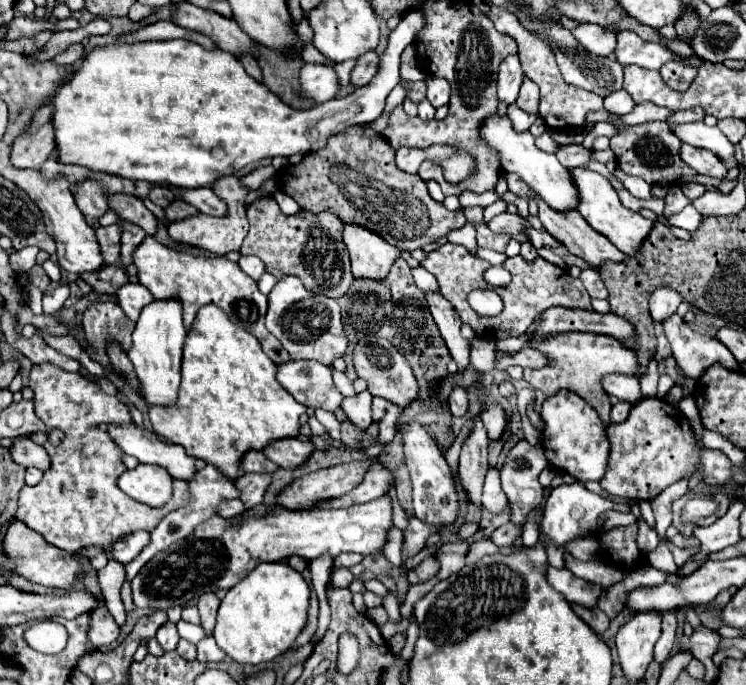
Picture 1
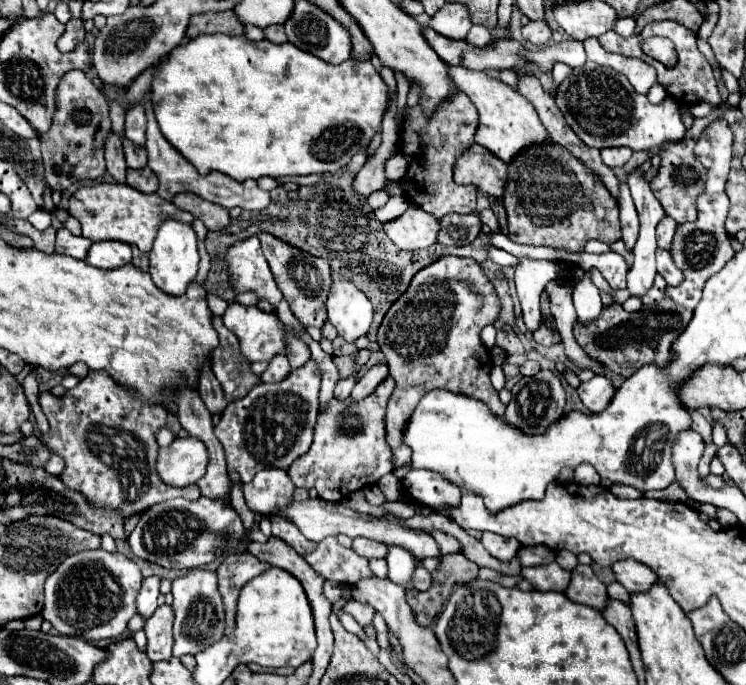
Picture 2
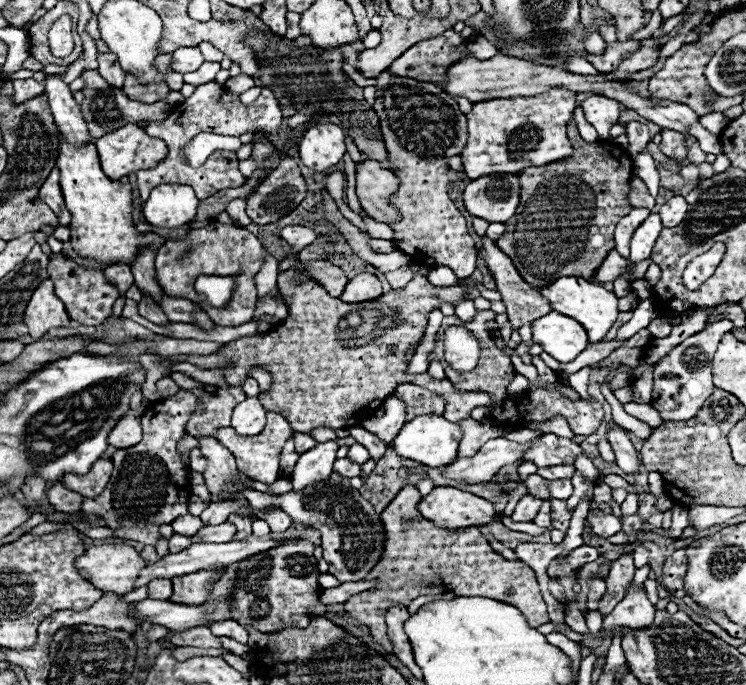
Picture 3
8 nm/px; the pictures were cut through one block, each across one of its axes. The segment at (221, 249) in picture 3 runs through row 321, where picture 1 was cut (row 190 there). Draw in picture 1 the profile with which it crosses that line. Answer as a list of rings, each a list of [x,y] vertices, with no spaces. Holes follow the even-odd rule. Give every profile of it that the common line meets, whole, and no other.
[[[232,174],[232,176],[224,176],[224,178],[218,178],[214,184],[212,184],[212,190],[216,196],[220,196],[224,202],[226,202],[226,214],[224,216],[208,216],[204,212],[198,212],[194,216],[188,216],[184,220],[176,220],[176,222],[170,222],[168,224],[168,232],[174,240],[178,242],[184,242],[184,244],[192,244],[192,246],[198,246],[198,248],[204,248],[208,252],[214,252],[214,254],[220,254],[224,256],[226,252],[230,250],[238,250],[242,246],[242,240],[246,238],[248,234],[248,218],[246,218],[246,204],[244,204],[244,198],[248,196],[248,188],[242,184],[240,176]]]

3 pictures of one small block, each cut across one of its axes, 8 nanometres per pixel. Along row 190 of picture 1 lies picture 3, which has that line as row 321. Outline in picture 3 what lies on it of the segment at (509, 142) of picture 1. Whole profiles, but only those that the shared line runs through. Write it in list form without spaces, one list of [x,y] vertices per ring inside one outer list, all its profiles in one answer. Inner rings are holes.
[[[550,312],[532,322],[534,342],[558,362],[572,362],[588,348],[588,334],[580,322],[558,312]]]

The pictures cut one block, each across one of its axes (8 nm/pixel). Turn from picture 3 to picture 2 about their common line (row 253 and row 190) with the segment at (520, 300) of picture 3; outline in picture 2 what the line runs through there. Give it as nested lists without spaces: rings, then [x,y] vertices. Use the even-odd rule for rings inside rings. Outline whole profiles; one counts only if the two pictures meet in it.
[[[472,144],[466,148],[454,164],[454,182],[456,184],[472,184],[480,188],[484,194],[500,198],[504,192],[506,164],[500,158],[490,154],[488,148],[480,144]]]

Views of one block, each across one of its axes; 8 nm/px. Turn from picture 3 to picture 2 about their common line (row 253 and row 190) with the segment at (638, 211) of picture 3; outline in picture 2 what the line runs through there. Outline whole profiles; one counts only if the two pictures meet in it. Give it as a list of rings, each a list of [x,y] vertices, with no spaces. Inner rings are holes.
[[[620,182],[620,194],[618,194],[618,208],[620,208],[620,224],[622,224],[622,240],[628,248],[636,244],[638,234],[638,218],[636,218],[636,206],[632,202],[630,190],[626,182]]]

